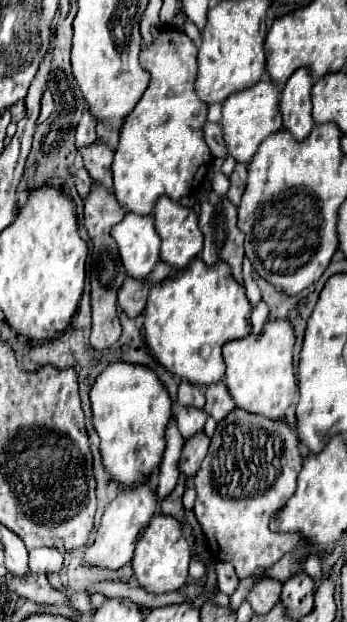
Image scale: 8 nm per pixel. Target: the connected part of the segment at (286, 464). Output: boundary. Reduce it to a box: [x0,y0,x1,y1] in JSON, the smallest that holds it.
[195,408,301,578]

